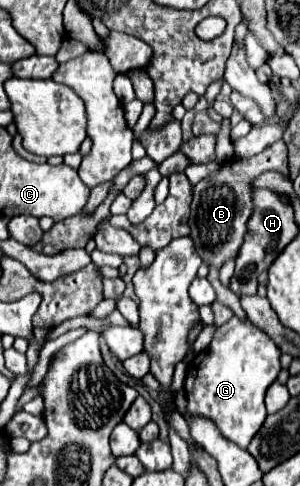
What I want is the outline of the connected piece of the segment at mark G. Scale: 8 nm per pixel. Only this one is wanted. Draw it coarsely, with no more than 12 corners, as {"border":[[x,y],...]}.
{"border":[[234,315],[188,363],[188,415],[246,449],[280,347]]}

